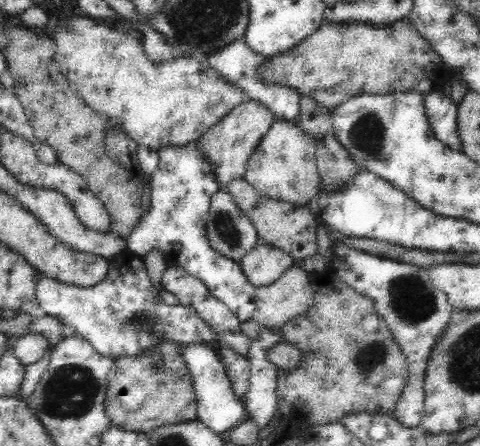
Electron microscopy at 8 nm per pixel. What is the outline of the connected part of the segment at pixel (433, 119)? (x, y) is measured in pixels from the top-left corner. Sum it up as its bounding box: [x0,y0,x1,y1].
[424,91,462,153]

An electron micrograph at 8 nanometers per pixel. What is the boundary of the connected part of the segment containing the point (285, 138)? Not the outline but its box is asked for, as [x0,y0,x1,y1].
[244,116,321,206]

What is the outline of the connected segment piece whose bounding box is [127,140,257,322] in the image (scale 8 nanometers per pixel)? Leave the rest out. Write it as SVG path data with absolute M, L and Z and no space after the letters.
M198 140L189 142L184 146L170 145L158 149L157 153L159 155L158 165L149 177L151 186L150 201L152 201L152 206L149 212L145 215L142 214L137 228L127 239L127 249L141 257L153 248L159 249L167 261L174 260L178 267L186 270L192 277L202 281L210 289L212 295L219 298L220 301L224 302L236 314L240 322L252 319L257 307L257 288L243 274L240 263L218 254L218 252L208 245L206 224L209 219L211 198L219 188L210 161L198 149Z

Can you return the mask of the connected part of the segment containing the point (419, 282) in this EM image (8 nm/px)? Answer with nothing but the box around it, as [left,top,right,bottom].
[330,241,455,428]

